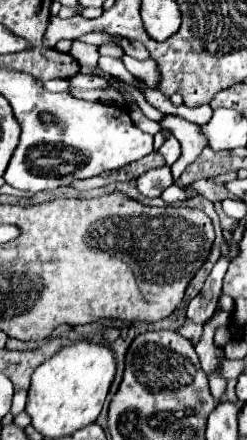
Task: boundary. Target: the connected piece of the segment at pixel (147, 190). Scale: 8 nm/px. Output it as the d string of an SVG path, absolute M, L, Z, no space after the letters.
M157 167L145 171L141 177L137 177L137 191L145 197L161 197L161 193L173 183L171 169L169 167Z

